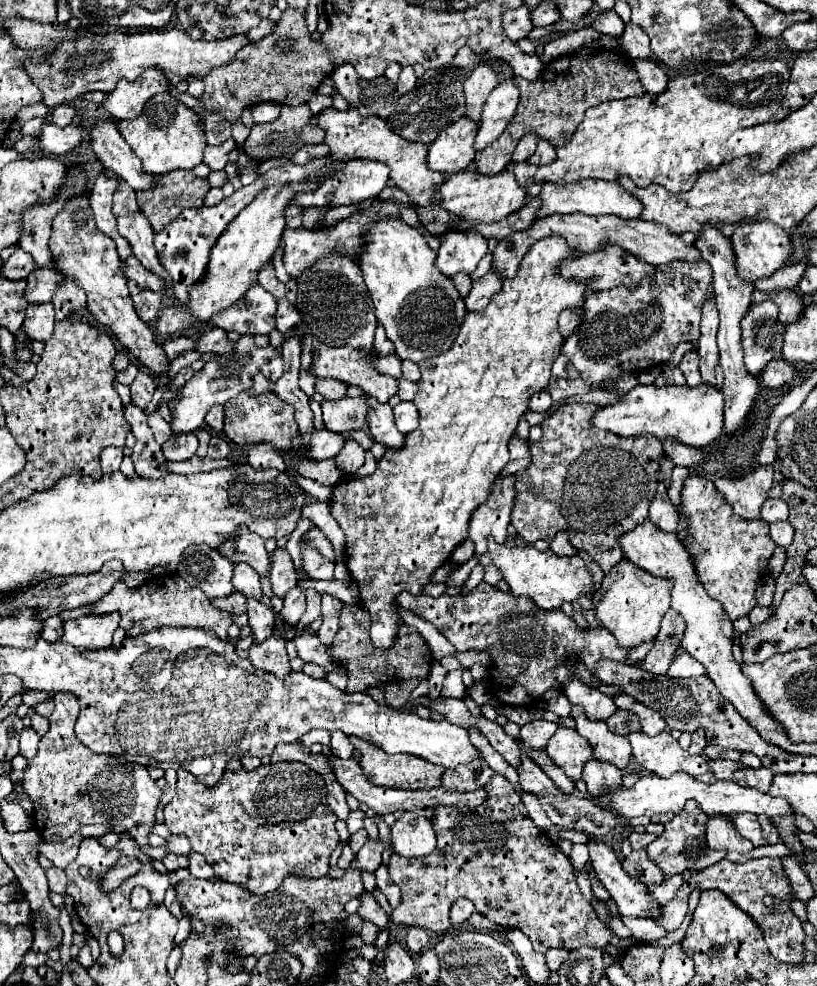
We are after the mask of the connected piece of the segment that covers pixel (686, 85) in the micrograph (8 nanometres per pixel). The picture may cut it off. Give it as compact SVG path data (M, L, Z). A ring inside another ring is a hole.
M741 59L735 63L711 65L707 71L695 75L673 77L663 95L645 93L633 99L599 103L585 111L585 119L577 125L567 143L555 149L555 161L537 169L535 181L571 183L581 177L619 181L627 175L637 187L657 183L669 191L689 191L701 171L711 171L721 165L719 149L737 129L765 123L769 121L769 109L779 109L779 101L771 101L771 93L785 93L783 87L787 89L787 69L787 63L779 59Z

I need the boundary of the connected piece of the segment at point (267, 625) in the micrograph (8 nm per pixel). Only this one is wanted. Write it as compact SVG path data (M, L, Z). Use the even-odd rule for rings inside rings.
M247 599L247 617L249 617L249 627L253 631L255 643L263 643L265 639L271 637L275 613L265 603L257 599Z

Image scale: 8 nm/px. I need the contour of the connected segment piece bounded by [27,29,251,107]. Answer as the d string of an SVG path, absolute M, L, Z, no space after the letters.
M163 29L163 31L139 31L139 33L105 33L83 37L75 41L63 41L49 59L41 65L29 63L29 73L33 83L43 93L43 103L55 107L63 101L71 101L87 91L113 91L119 79L137 79L145 69L159 69L165 73L171 85L179 85L181 81L189 81L193 77L205 79L209 71L215 67L231 63L239 49L249 45L251 41L245 35L233 35L229 39L217 41L191 41L185 31L179 29Z

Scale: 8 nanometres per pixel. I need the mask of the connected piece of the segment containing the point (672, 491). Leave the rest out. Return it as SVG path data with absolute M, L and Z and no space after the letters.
M675 466L673 468L673 477L671 477L671 487L669 487L669 499L675 503L677 507L677 499L681 493L681 483L689 477L689 469L683 466Z

